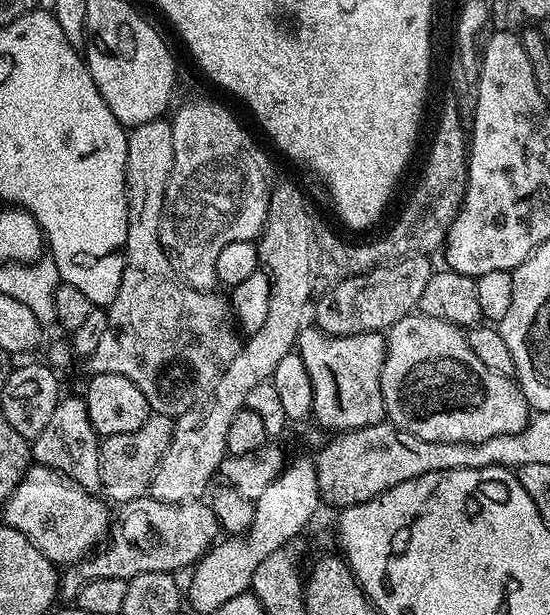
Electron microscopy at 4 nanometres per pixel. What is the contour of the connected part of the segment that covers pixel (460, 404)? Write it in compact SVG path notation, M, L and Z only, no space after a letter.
M418 312L406 314L386 331L387 355L381 368L381 396L391 425L430 442L481 442L493 436L516 434L527 426L529 407L511 378L489 372L467 342L466 333L451 322Z

